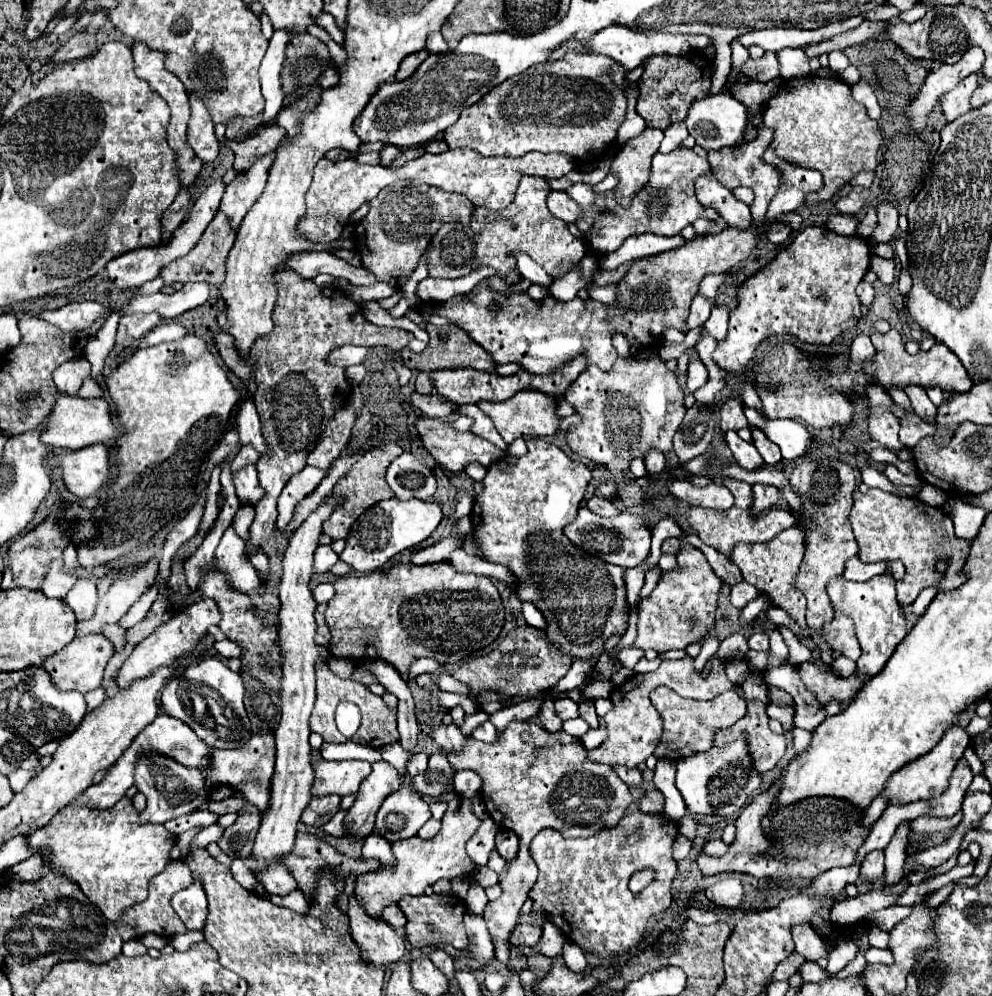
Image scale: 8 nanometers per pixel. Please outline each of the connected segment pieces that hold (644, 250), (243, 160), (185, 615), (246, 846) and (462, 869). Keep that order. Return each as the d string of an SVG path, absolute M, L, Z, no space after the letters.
M637 234L637 236L629 236L621 248L617 248L615 252L609 252L605 256L601 256L599 264L603 268L617 268L629 260L639 260L639 258L647 258L647 256L655 256L667 250L675 250L679 246L683 246L685 240L677 234L677 236L659 236L659 234Z
M275 124L275 126L269 126L269 128L261 130L257 136L243 140L243 142L233 142L233 140L224 137L220 144L226 145L227 148L231 148L235 152L233 168L239 174L245 174L253 166L255 160L273 152L275 146L283 140L283 136L285 136L285 130Z
M201 600L193 606L177 612L171 620L161 624L149 638L145 638L139 646L135 646L133 654L123 662L123 666L117 672L117 678L115 678L117 686L129 688L131 682L151 676L157 668L163 668L163 666L175 668L179 658L189 656L195 650L195 646L199 644L199 640L209 632L209 626L219 624L219 620L221 620L221 614L219 614L219 608L215 606L213 600Z
M243 812L235 820L235 824L225 828L217 844L231 858L247 858L253 850L253 840L257 830L259 830L259 814Z
M469 798L451 800L441 822L443 822L443 826L441 826L439 834L429 838L429 840L413 836L413 838L407 838L403 842L395 842L393 854L397 858L397 864L391 870L369 872L369 874L357 876L353 894L369 916L381 918L381 912L385 906L399 902L407 894L419 896L425 892L427 886L435 884L441 878L453 880L455 876L465 876L465 874L473 872L475 864L469 860L469 856L465 852L465 836L473 836L481 824L481 820L473 814L471 800Z

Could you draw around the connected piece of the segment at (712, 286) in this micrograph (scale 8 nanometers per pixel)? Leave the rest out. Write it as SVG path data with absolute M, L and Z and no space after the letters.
M719 274L719 276L705 276L703 278L703 282L701 282L701 286L699 286L699 294L705 298L711 298L711 296L715 296L717 294L717 288L719 288L719 284L723 284L725 282L725 274Z

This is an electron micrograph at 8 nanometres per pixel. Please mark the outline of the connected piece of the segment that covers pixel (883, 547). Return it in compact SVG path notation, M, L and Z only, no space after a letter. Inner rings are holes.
M869 488L867 494L853 492L853 508L849 522L859 544L859 558L863 562L901 560L905 564L905 578L897 582L897 600L901 606L913 604L923 588L935 586L939 590L953 590L965 582L963 564L969 554L969 542L955 538L953 522L941 508L923 506L917 498L897 498L879 488ZM939 556L949 556L949 568L941 576L935 570Z

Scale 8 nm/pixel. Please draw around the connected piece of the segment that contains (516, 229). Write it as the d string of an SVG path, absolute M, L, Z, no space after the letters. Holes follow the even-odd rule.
M527 176L521 180L515 200L511 206L507 206L507 210L493 212L475 208L469 226L461 226L455 222L441 226L431 240L433 250L429 256L429 276L459 278L481 266L493 266L503 276L507 274L507 270L515 268L515 260L509 256L509 252L515 250L527 252L539 266L547 270L547 274L555 278L569 272L573 264L577 264L585 256L585 246L581 240L569 234L567 222L553 218L553 214L547 208L549 192L551 188L547 180ZM561 264L563 270L559 270Z

